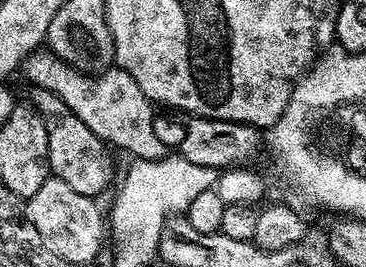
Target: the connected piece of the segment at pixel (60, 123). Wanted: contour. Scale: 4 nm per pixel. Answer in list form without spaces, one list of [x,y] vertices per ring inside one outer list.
[[[39,88],[31,91],[31,105],[42,116],[48,133],[48,168],[55,177],[66,180],[84,194],[100,196],[112,182],[112,158],[107,154],[105,143],[70,112],[70,108],[54,92]]]

